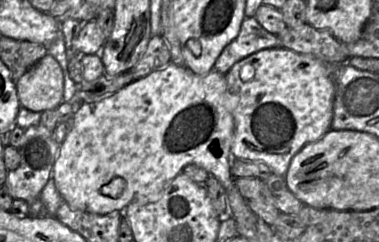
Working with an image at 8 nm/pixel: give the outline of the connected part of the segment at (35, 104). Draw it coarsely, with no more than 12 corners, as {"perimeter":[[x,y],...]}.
{"perimeter":[[48,53],[16,81],[20,106],[55,110],[64,77]]}

